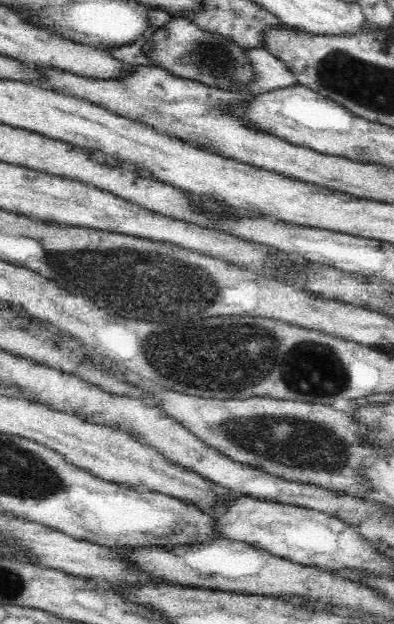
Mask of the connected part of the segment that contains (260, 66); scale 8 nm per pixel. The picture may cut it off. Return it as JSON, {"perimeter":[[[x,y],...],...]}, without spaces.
{"perimeter":[[[265,47],[250,49],[246,53],[246,57],[252,63],[255,83],[245,87],[244,93],[257,96],[272,90],[298,85],[289,68],[281,60],[271,55]]]}

